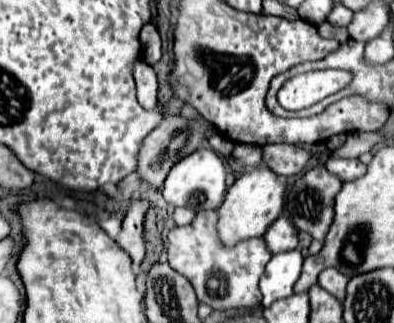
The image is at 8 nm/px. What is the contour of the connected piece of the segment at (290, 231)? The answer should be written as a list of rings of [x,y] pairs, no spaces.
[[[278,217],[264,235],[266,245],[272,253],[282,253],[298,247],[298,229],[288,217]]]

